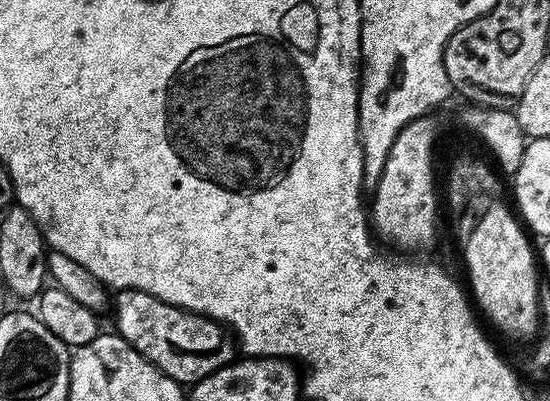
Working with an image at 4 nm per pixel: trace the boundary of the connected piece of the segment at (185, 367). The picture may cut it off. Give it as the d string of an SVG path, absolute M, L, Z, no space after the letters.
M118 290L115 295L115 311L117 307L116 334L121 335L151 365L158 367L167 377L171 377L182 385L192 385L215 373L215 369L223 369L234 362L239 355L239 343L232 330L224 323L217 323L195 311L185 311L182 307L171 305L167 301L159 301L159 297L151 297L151 293L142 291Z

